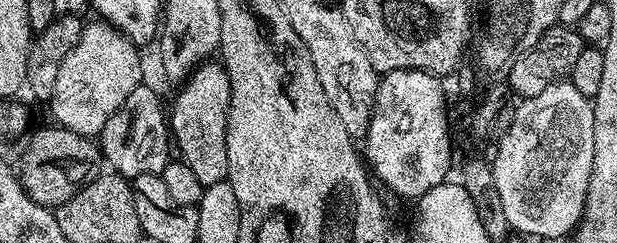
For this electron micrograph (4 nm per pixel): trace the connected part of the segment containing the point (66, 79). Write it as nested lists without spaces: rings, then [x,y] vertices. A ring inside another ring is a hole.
[[[105,20],[87,21],[82,27],[82,39],[73,46],[60,64],[60,72],[56,72],[56,84],[50,93],[48,105],[54,113],[53,121],[66,130],[87,136],[101,135],[104,124],[122,107],[124,100],[132,96],[132,92],[143,85],[142,58],[139,47],[129,38],[119,33],[114,26]]]

